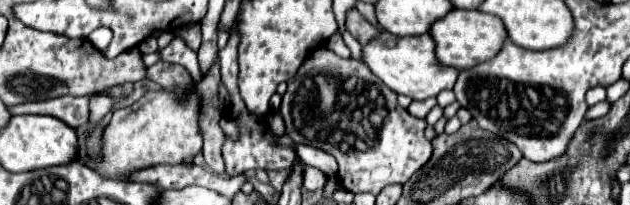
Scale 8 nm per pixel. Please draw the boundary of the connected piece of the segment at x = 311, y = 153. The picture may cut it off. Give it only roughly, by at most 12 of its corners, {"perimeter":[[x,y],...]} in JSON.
{"perimeter":[[297,146],[301,164],[315,166],[327,176],[337,174],[337,162],[331,154]]}

